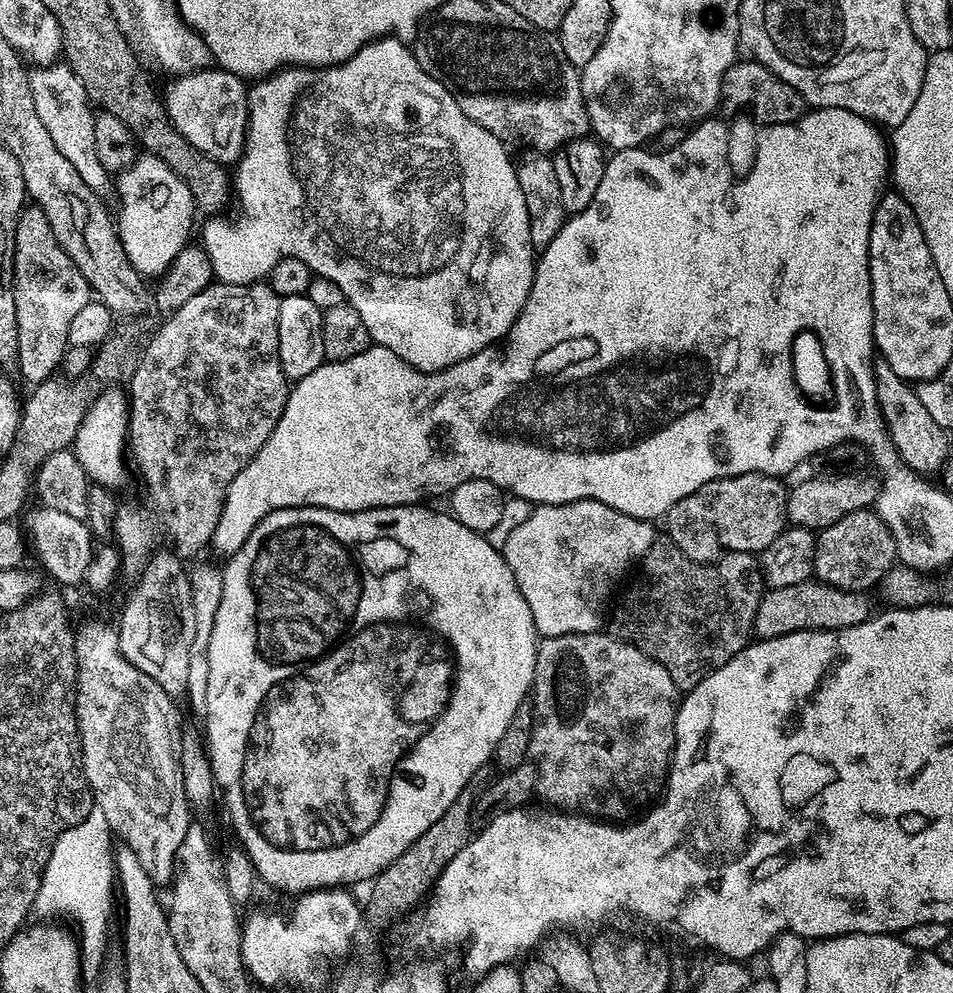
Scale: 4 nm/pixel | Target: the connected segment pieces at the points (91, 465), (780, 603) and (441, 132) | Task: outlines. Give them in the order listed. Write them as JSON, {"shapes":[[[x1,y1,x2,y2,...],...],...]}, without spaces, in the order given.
{"shapes":[[[106,388,95,398,83,418,72,447,89,481,111,490,118,490,128,476,125,460,128,452,128,400,121,389,116,389,118,388]],[[813,578,798,586,768,588,760,599,758,614,754,618,753,633,759,639,769,640,795,632,837,632,850,626,858,626,874,615,871,595,868,592,838,590,829,584,821,584]],[[393,35,370,41,344,64,331,64,329,68,289,66,253,84,256,85,248,88,248,134,244,152,234,165,234,188,236,184,240,213,233,220,212,220,204,228,202,247,212,263,215,279,222,284,255,284,267,278,281,260,306,262,312,273,330,278,330,282,338,285,345,301,358,310,362,322,366,322,373,345,394,350,402,362,423,372,440,372,503,341,522,306,526,306,536,273,526,198,522,198,522,186,518,186,513,157,508,157,504,149,507,148,505,141,466,118,462,106,454,102,446,86,430,78,416,61,411,47]]]}

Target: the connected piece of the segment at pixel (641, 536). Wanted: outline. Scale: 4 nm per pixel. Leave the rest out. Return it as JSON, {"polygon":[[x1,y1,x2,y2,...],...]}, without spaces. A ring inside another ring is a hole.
{"polygon":[[597,500,533,507,530,518,526,518,526,522,522,522,522,526,518,526,510,538,506,538,502,551,514,574,514,582,518,582,518,590,522,590,526,598,526,606,530,606,530,614,534,614,537,633,545,637,601,631,609,611,608,599,616,583,628,571,631,573,634,566,644,559,650,546,657,543,658,535,652,528,655,528,653,521,630,518,630,514,622,514]]}

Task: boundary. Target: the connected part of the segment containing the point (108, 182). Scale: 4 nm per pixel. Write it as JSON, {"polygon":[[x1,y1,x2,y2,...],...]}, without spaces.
{"polygon":[[67,62,36,66,31,69,28,81,30,94,34,98,34,110,38,110,38,118,42,118,42,126,46,126,54,146,58,146,59,152,70,161,74,170,78,170,82,182,86,182,96,196,107,197,107,192,113,191,114,180,106,166,102,166,98,150,94,150,96,112,74,70]]}

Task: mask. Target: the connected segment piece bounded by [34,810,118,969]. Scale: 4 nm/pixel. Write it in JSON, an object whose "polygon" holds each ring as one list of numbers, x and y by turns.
{"polygon":[[99,810,92,811,82,822,67,828,56,839,36,895,35,915,69,916,80,927,78,943,85,969,99,969,105,963,104,947,108,944,108,919,112,916,112,890,114,894,118,880,112,840,113,830]]}

